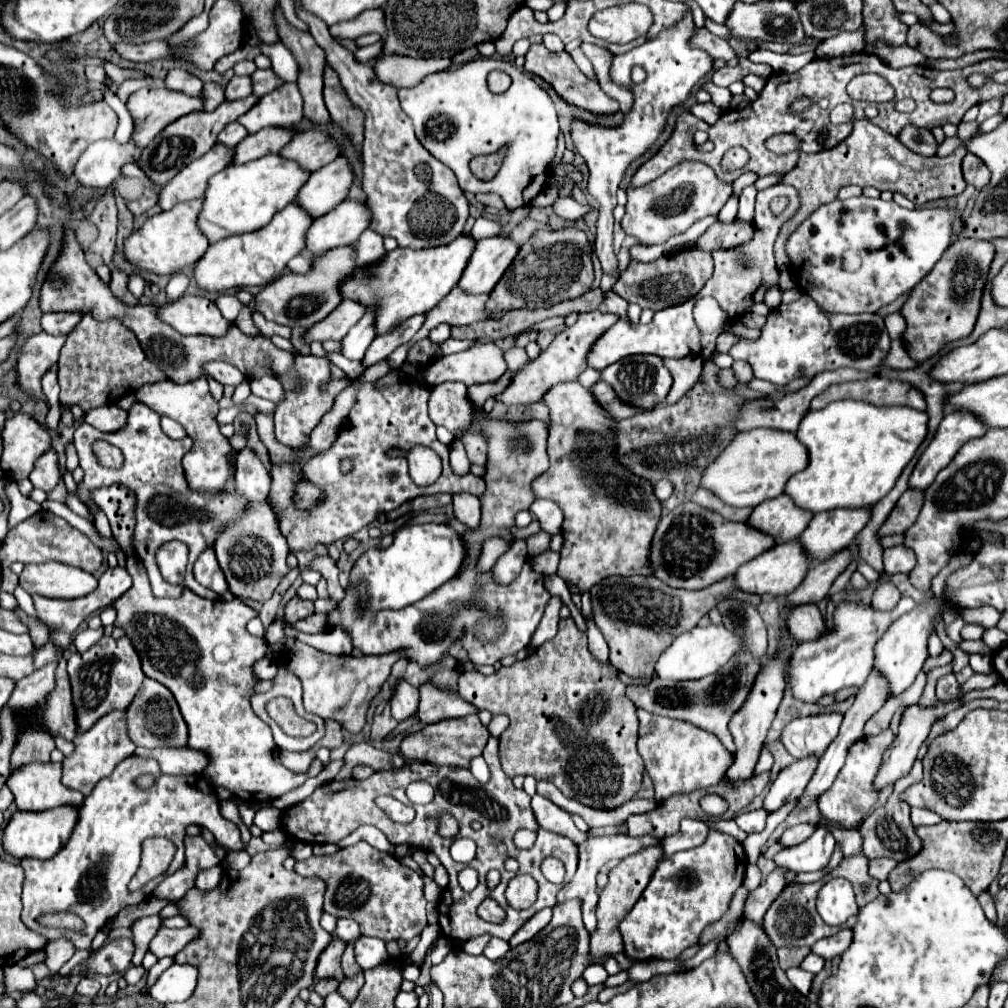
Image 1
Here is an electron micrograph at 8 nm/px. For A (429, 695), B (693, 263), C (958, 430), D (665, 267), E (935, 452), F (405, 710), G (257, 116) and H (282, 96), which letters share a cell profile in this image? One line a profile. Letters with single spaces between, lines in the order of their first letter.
A
B D
C E
F
G H

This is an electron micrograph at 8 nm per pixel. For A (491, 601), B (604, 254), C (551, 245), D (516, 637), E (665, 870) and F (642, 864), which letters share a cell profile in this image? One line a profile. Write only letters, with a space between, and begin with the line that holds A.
A D
B
C
E
F

